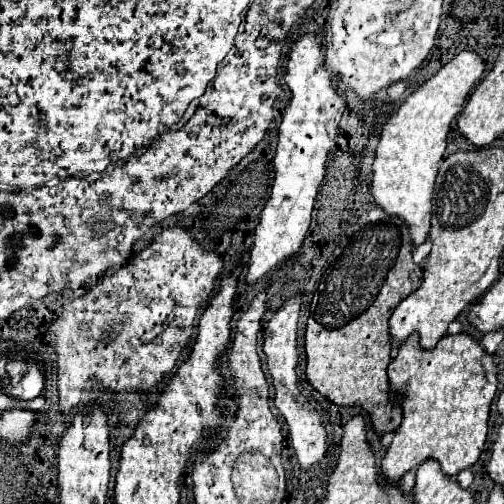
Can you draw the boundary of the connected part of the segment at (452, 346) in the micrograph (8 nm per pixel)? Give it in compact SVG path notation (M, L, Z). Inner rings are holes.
M413 333L401 343L387 371L393 391L403 395L403 421L381 463L387 479L399 481L429 457L437 459L451 477L471 467L487 439L489 411L497 393L495 357L467 333L445 335L433 349L423 349L419 335Z

